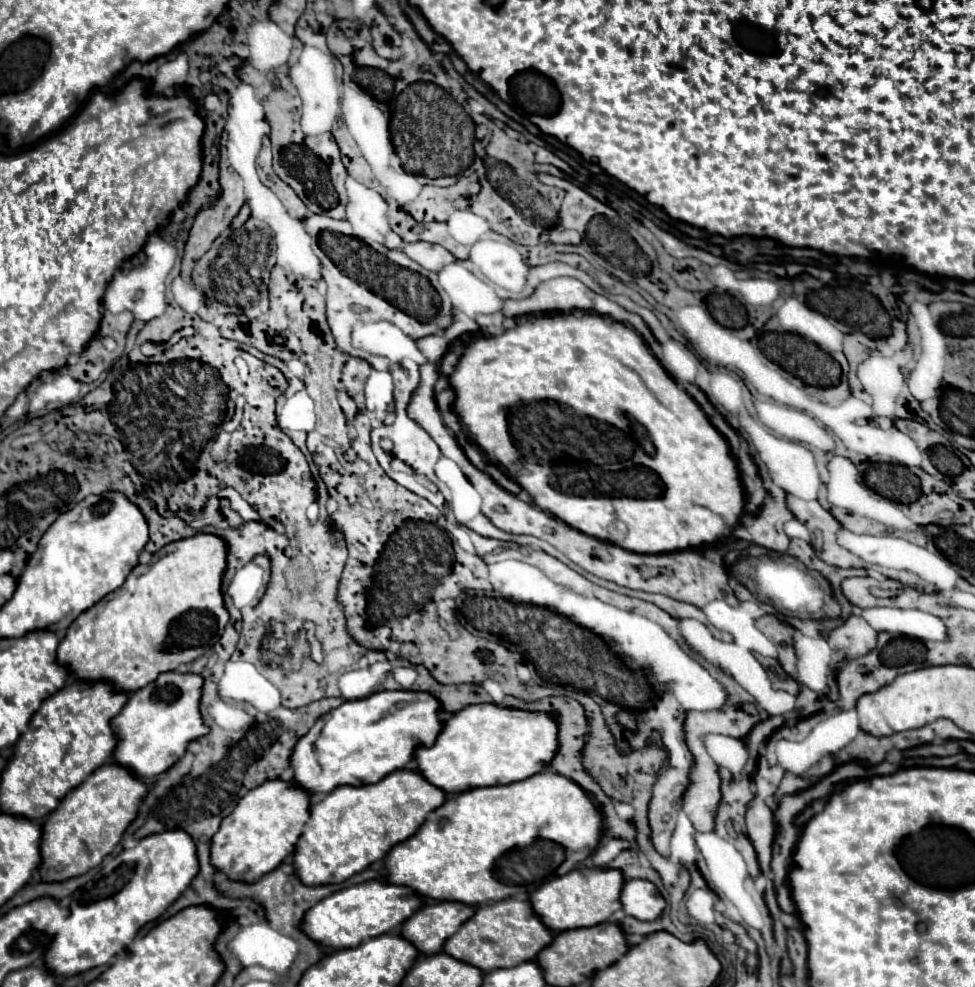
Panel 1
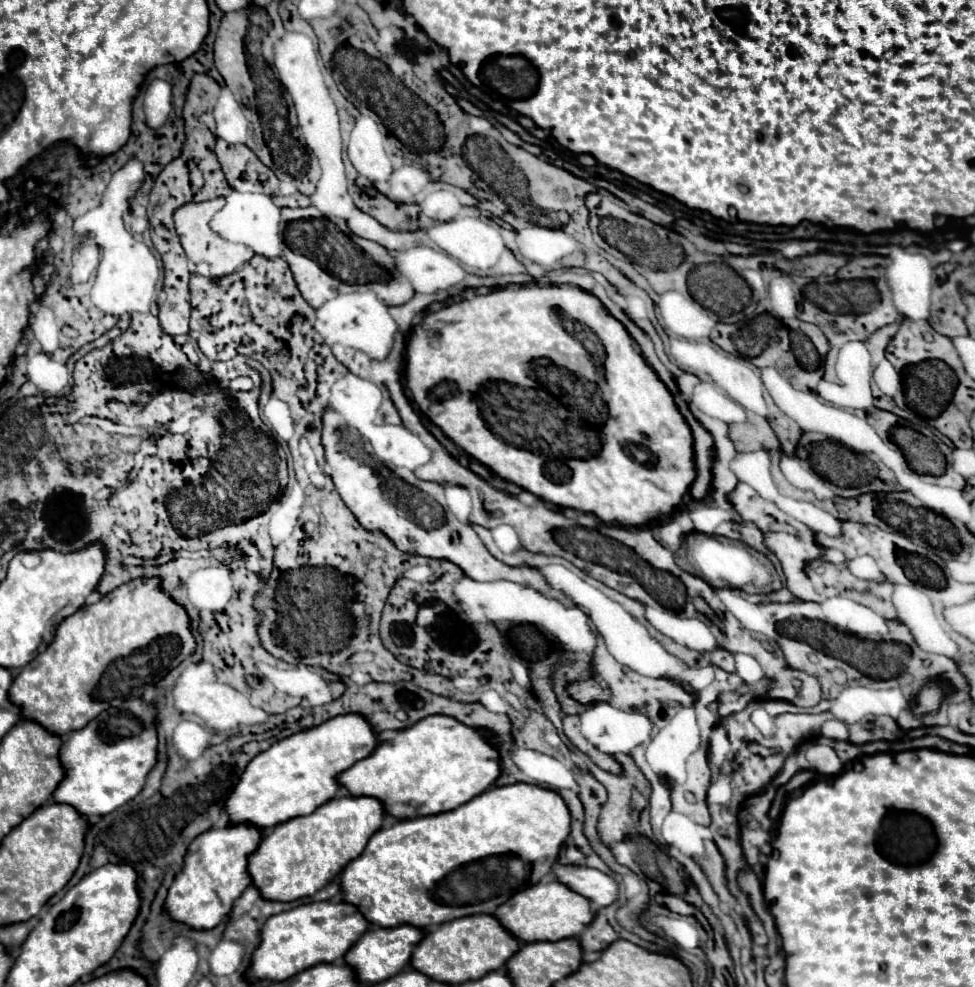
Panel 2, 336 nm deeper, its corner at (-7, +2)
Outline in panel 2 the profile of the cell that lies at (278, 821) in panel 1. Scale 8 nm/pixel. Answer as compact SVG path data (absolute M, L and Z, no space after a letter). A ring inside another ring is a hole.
M229 824L197 836L185 854L183 870L175 876L175 882L169 888L165 906L171 916L197 930L215 928L223 916L231 912L233 902L243 894L243 890L251 886L247 860L259 848L261 840L261 828L253 824Z

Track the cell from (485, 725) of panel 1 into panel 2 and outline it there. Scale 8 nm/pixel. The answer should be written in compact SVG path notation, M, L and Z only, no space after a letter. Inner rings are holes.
M427 716L413 726L401 730L397 738L381 742L375 752L353 764L349 770L339 774L339 784L353 796L375 796L385 804L385 812L397 818L417 818L439 812L455 810L457 806L473 800L495 784L501 776L501 758L497 746L491 742L489 732L477 732L477 728L465 728L465 724L451 716Z

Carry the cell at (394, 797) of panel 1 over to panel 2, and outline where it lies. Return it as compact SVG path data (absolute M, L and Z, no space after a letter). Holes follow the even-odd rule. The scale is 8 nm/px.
M337 796L313 814L287 820L273 830L267 830L257 852L249 856L249 874L253 884L267 900L291 902L313 896L325 888L339 872L367 846L367 840L381 828L385 818L383 802L371 796Z

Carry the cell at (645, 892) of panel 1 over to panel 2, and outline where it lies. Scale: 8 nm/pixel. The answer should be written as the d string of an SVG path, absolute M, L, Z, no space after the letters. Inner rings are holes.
M569 866L569 870L555 870L559 882L589 898L595 908L611 906L619 898L619 884L601 870L587 866Z

